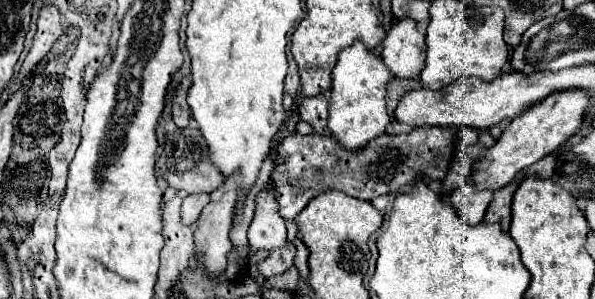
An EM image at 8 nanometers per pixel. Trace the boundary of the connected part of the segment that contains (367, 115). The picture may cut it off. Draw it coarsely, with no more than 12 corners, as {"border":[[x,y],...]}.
{"border":[[360,41],[332,69],[328,127],[360,149],[390,123],[392,73]]}

